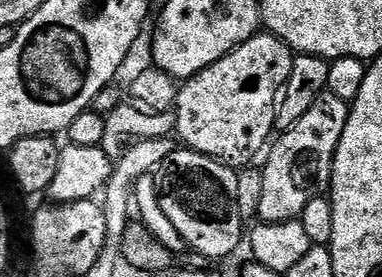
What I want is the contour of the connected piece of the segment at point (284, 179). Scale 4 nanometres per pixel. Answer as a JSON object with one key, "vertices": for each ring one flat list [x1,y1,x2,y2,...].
{"vertices":[[324,92,316,103,312,103,309,111,300,118,300,123,293,125,287,133,281,134,269,146,265,154,266,166,261,166,262,175,262,194,260,195,260,207,258,208,258,217,263,222,272,221,293,221,301,218,304,207,312,203,314,197,321,197,330,188,330,176,332,167,336,159,336,147,340,143,340,135,344,135,344,127,348,123,351,102,340,98,332,92]]}

